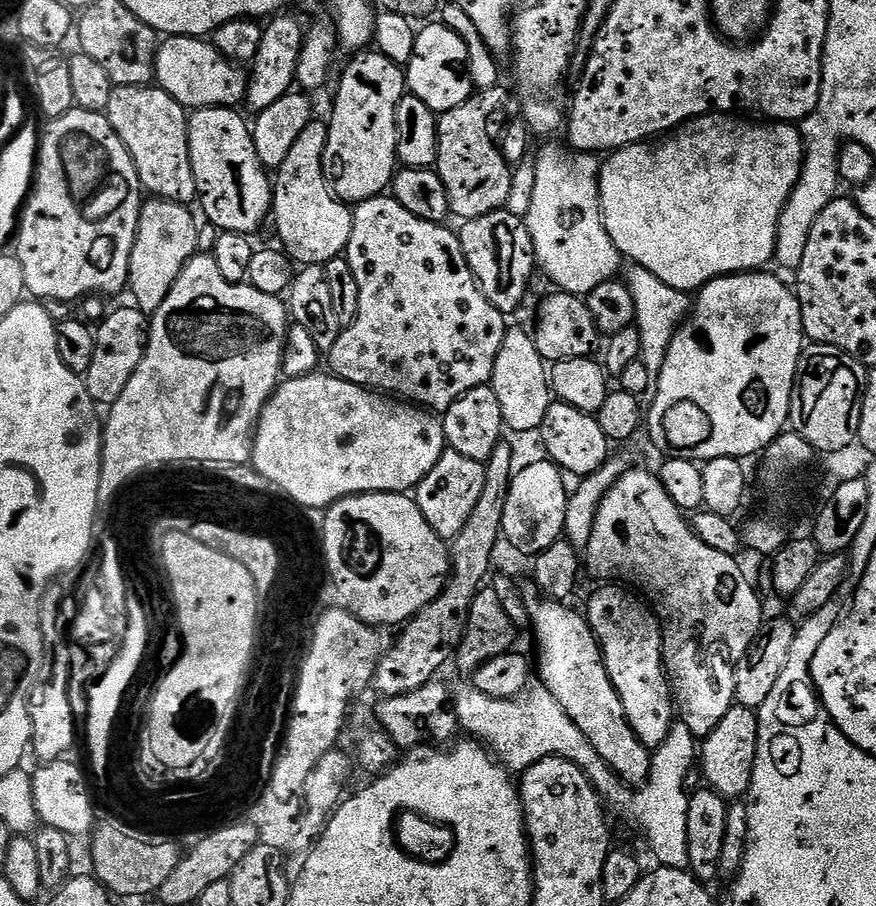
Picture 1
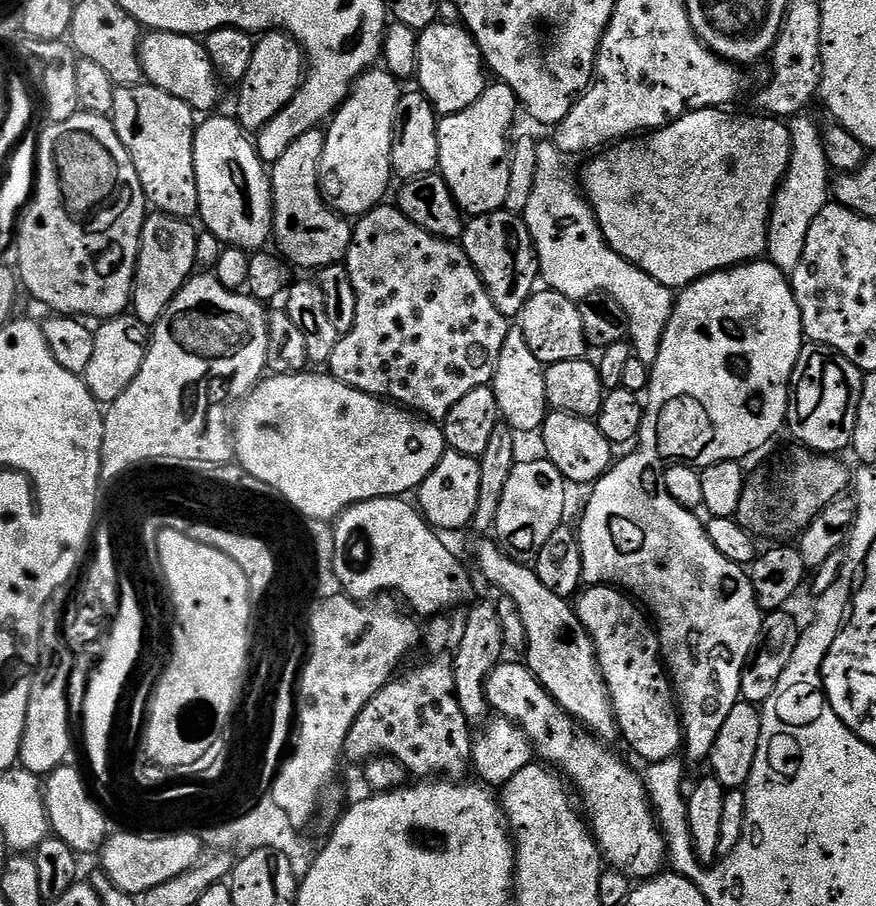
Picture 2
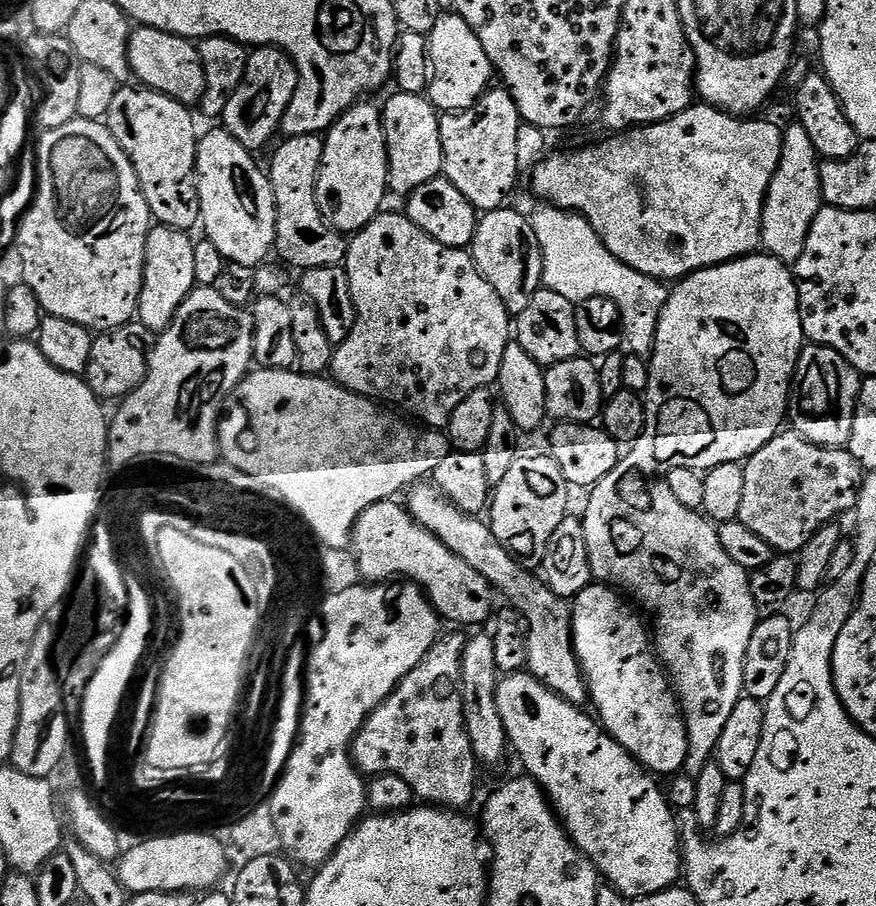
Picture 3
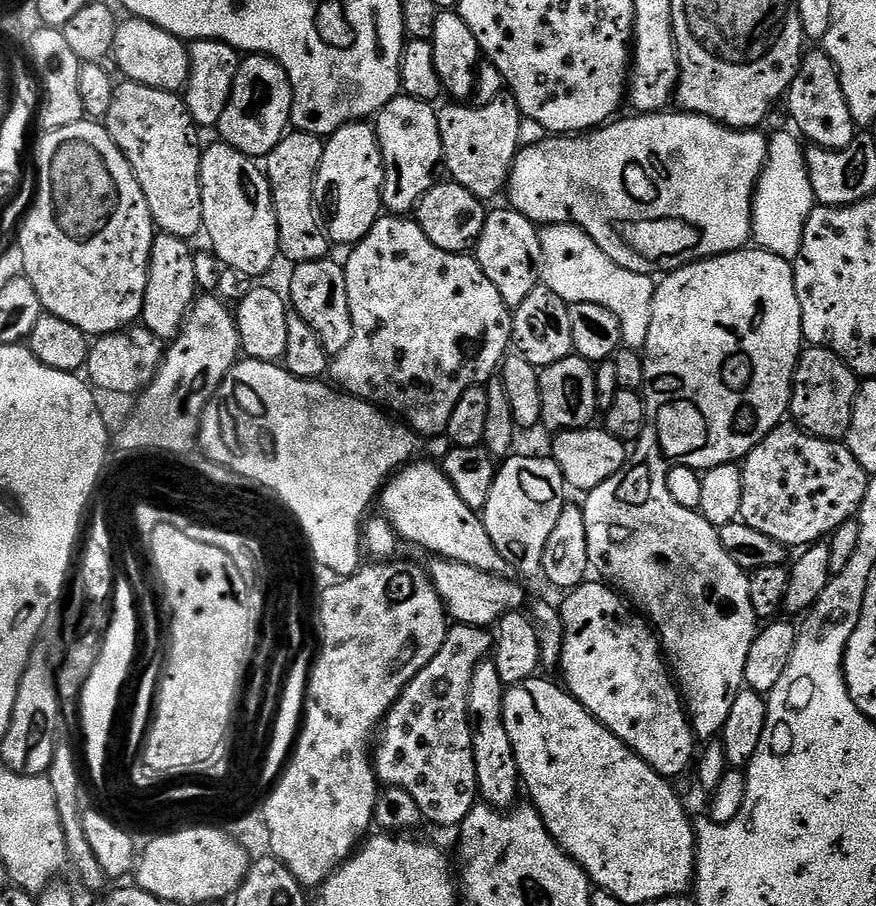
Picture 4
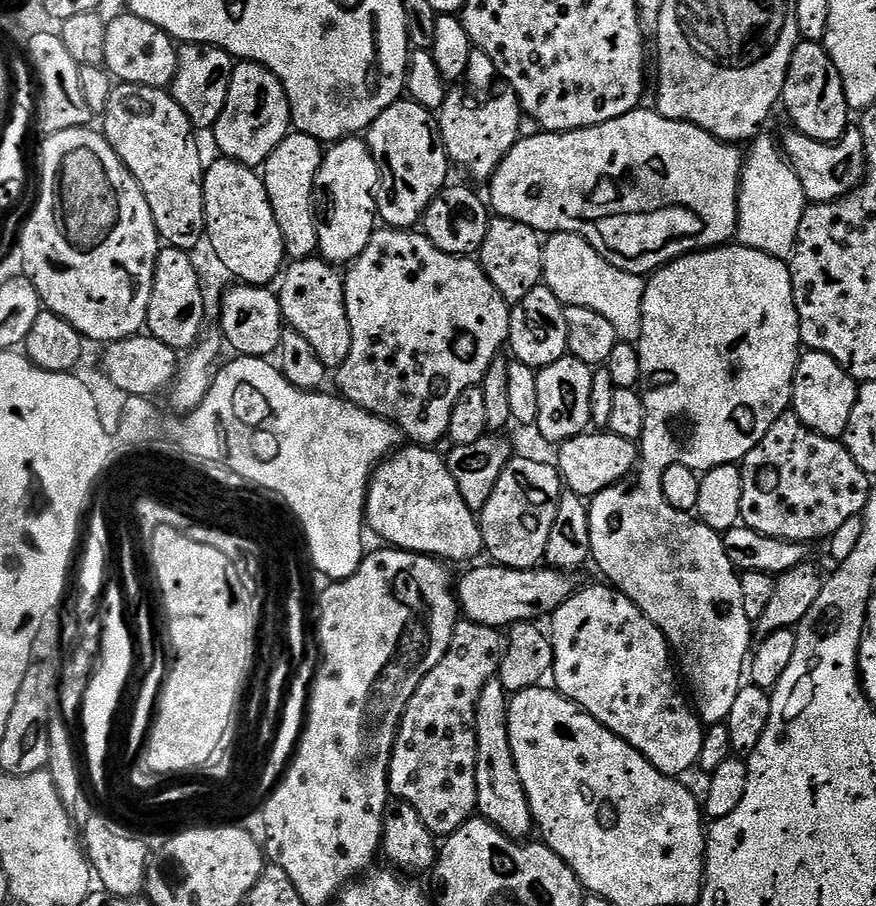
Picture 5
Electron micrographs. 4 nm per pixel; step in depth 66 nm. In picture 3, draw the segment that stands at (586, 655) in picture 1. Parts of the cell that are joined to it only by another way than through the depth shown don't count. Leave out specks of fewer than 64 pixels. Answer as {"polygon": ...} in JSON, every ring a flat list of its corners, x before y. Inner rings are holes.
{"polygon":[[420,482,407,493,406,507,410,515,419,522,426,530,430,530,439,540,454,554,458,554,486,582,491,584,497,593,505,596,507,603,515,608,526,625,528,638,529,656,527,662,527,671,535,676,540,683,545,684,552,692,557,692,563,700,569,700,572,704,580,706,589,699,588,686,584,682,584,673,580,671,580,658,576,654,576,645,572,642,572,610,567,599,560,599,551,592,544,584,543,579,535,571,524,567,520,561,513,558,507,550,494,538,491,527,484,524,475,515,458,510,440,493,439,488,431,482]]}

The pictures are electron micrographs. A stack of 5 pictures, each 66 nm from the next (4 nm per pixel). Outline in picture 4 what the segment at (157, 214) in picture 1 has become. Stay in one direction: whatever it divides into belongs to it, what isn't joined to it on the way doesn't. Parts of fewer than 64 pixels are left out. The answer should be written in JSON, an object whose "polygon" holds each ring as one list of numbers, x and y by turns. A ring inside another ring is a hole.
{"polygon":[[157,235,152,242,152,253,148,264,148,285,144,295,142,313,143,327,153,332,159,340,175,340,188,311,198,299,198,287,195,282,195,258,193,245,182,238]]}

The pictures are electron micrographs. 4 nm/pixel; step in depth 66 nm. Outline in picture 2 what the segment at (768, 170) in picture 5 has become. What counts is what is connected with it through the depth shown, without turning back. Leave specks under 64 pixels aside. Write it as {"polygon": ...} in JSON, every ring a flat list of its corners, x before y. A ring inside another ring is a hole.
{"polygon":[[797,119,789,125,791,162,788,173,780,183,780,189,776,191,776,200,772,203,772,217,768,223,767,257,785,274,790,274,797,268,798,262,802,262,806,237,810,234,810,222,830,202,832,190,832,169,825,156,821,127,804,119]]}

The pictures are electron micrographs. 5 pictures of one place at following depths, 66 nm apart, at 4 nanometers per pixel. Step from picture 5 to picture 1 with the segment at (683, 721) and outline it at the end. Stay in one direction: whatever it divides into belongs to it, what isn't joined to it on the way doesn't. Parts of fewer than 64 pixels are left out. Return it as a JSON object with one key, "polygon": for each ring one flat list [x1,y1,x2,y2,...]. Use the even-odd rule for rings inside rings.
{"polygon":[[600,586,588,600,586,619,600,641,604,665,622,698,634,734,655,750,666,742,674,723,674,693,664,671,662,621,639,595,631,596,627,591,631,592,624,586]]}

